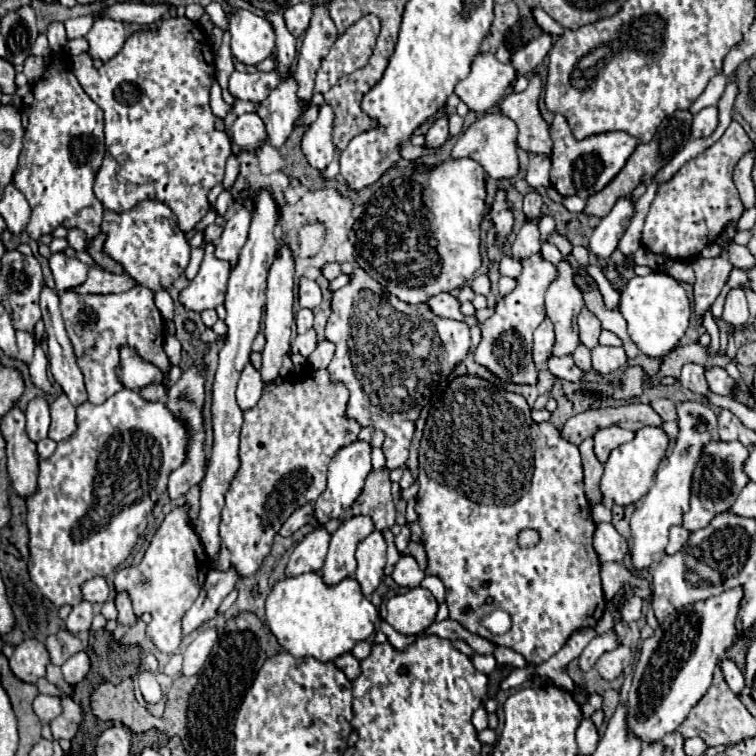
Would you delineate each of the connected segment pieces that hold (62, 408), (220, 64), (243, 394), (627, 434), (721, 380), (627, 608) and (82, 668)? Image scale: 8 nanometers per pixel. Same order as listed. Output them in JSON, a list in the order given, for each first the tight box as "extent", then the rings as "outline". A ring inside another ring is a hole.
[{"extent":[49,393,77,441],"outline":[[[65,393],[57,395],[57,399],[49,405],[51,407],[51,427],[49,427],[49,439],[63,441],[71,437],[77,429],[75,425],[75,407],[67,399]]]},{"extent":[215,31,235,106],"outline":[[[225,31],[222,38],[222,44],[215,54],[215,79],[222,88],[222,97],[226,103],[233,106],[234,97],[228,91],[228,80],[235,70],[232,63],[232,54],[230,50],[230,33]]]},{"extent":[237,363,263,411],"outline":[[[249,363],[249,365],[245,365],[245,369],[243,369],[243,373],[241,373],[241,379],[239,379],[239,385],[237,385],[237,403],[239,403],[241,411],[253,409],[253,407],[259,403],[261,393],[263,393],[261,375],[259,375],[259,371]]]},{"extent":[595,427,635,463],"outline":[[[607,427],[607,429],[599,429],[595,433],[595,455],[601,463],[605,463],[611,455],[613,449],[617,449],[619,445],[631,441],[635,437],[633,431],[627,431],[627,429],[621,429],[621,427]]]},{"extent":[705,367,733,395],"outline":[[[711,367],[705,371],[705,377],[707,377],[707,383],[709,383],[709,389],[713,393],[719,393],[719,395],[729,395],[729,389],[733,387],[733,379],[725,373],[725,369],[721,367]]]},{"extent":[621,597,641,621],"outline":[[[631,597],[623,607],[621,607],[621,621],[637,621],[641,617],[641,597]]]},{"extent":[63,651,89,685],"outline":[[[81,651],[81,653],[77,653],[77,655],[73,655],[71,659],[67,659],[65,663],[63,663],[63,679],[69,683],[69,685],[75,685],[75,683],[79,683],[79,681],[83,681],[83,677],[87,675],[87,671],[89,671],[89,655],[85,653],[85,651]]]}]

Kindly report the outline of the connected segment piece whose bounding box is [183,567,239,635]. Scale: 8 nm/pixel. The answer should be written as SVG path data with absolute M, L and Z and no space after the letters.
M233 567L225 573L221 573L221 571L207 573L201 595L197 597L193 607L183 617L183 635L193 633L197 627L201 627L203 623L211 621L217 615L221 601L229 595L229 591L235 589L237 579L239 579L239 575L235 573Z

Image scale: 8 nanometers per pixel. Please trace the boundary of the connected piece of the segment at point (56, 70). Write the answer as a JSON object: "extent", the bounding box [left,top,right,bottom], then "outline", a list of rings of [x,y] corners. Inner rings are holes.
{"extent":[15,61,105,241],"outline":[[[67,61],[51,63],[41,79],[33,85],[33,103],[29,105],[29,125],[25,129],[23,151],[15,173],[15,187],[31,205],[31,221],[27,233],[39,239],[63,225],[77,227],[93,241],[101,233],[103,205],[93,195],[95,175],[105,153],[103,111],[87,99]]]}

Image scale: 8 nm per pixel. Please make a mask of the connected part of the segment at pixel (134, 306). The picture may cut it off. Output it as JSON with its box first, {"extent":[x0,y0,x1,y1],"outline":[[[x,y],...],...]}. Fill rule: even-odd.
{"extent":[61,287,169,403],"outline":[[[133,287],[117,295],[79,295],[65,291],[61,295],[61,313],[71,345],[75,349],[77,365],[83,371],[85,387],[91,403],[103,403],[113,393],[123,389],[119,383],[119,347],[135,347],[141,359],[155,363],[163,375],[169,373],[169,359],[163,351],[163,317],[153,303],[153,291],[147,287]]]}

